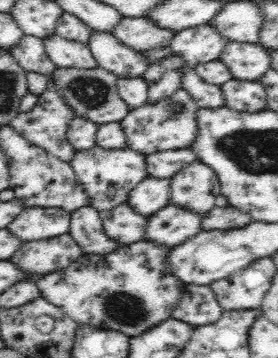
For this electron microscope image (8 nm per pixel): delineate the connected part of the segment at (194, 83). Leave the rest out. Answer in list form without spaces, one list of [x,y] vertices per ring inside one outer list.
[[[186,66],[182,69],[180,88],[184,88],[199,107],[216,108],[224,106],[224,96],[220,86],[206,83],[196,73],[195,68]]]

